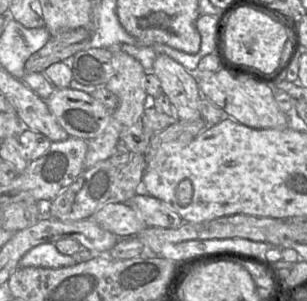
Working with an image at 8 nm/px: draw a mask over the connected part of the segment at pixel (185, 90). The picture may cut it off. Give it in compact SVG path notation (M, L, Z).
M157 54L152 72L160 80L161 91L169 99L176 120L193 121L202 118L199 111L201 92L198 87L196 73L188 71L182 64L166 54Z

